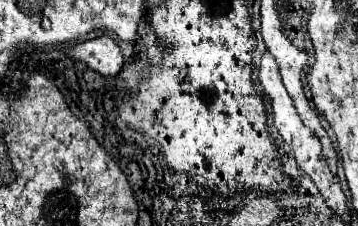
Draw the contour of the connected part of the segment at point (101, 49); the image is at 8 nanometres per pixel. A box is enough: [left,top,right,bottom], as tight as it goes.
[68,37,122,77]

